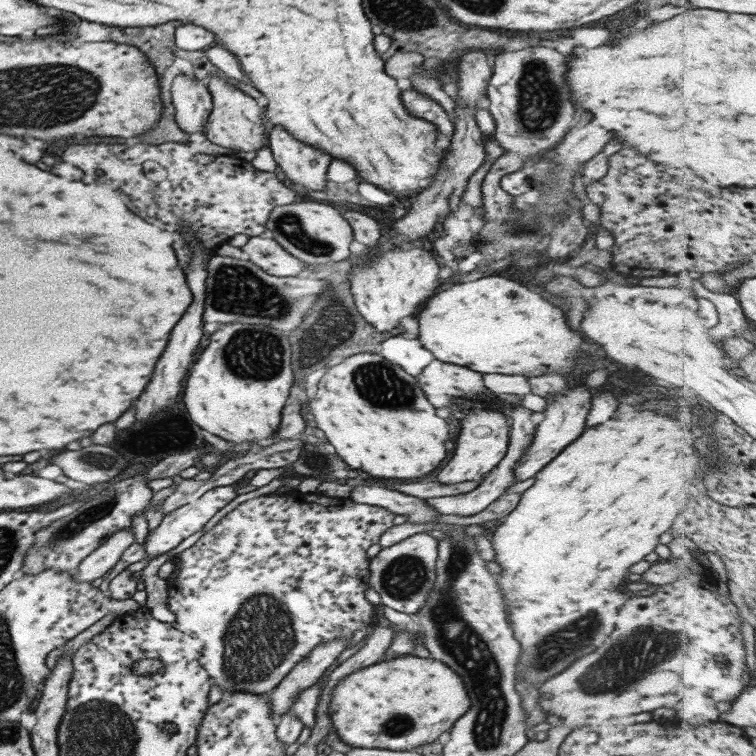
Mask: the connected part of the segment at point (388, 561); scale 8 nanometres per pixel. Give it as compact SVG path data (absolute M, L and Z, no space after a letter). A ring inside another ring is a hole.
M428 533L413 534L392 547L382 549L375 558L369 560L370 587L380 594L381 603L385 607L412 617L424 607L430 591L434 588L438 544L439 541Z

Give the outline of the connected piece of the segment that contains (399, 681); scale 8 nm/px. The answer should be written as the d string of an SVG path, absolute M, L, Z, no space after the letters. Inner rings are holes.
M405 654L356 670L334 686L329 702L333 728L343 742L361 749L419 750L470 710L460 676L446 664Z

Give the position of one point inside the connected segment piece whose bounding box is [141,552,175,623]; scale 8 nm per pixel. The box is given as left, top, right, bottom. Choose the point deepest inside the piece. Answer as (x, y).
(156, 588)

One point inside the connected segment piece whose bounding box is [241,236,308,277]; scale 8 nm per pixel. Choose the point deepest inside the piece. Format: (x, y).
(266, 253)

